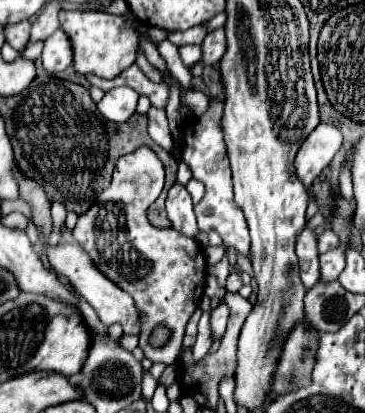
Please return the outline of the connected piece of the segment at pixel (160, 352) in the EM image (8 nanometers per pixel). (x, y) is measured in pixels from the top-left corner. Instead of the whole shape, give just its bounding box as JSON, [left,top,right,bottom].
[72,146,208,364]

